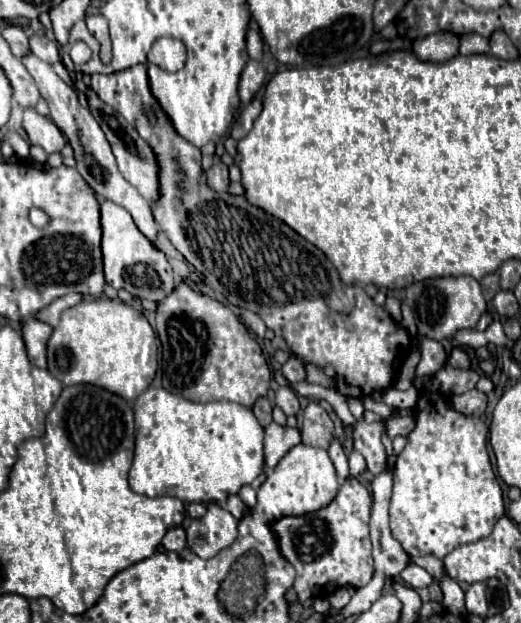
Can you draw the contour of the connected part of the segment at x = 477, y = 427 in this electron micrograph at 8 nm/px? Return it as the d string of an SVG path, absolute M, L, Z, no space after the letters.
M422 391L416 429L396 459L390 529L410 555L446 557L464 543L484 539L505 514L502 489L486 449L488 427L480 417L456 413L440 393Z

